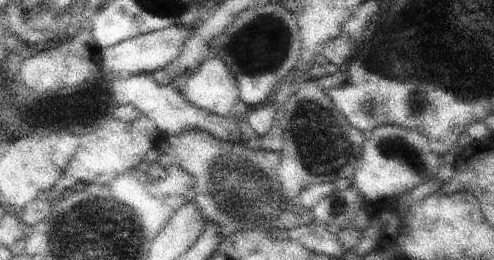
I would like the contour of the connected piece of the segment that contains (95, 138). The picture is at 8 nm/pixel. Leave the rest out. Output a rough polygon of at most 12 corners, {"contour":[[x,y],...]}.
{"contour":[[146,115],[130,125],[108,119],[90,135],[50,191],[76,181],[108,185],[156,147]]}

